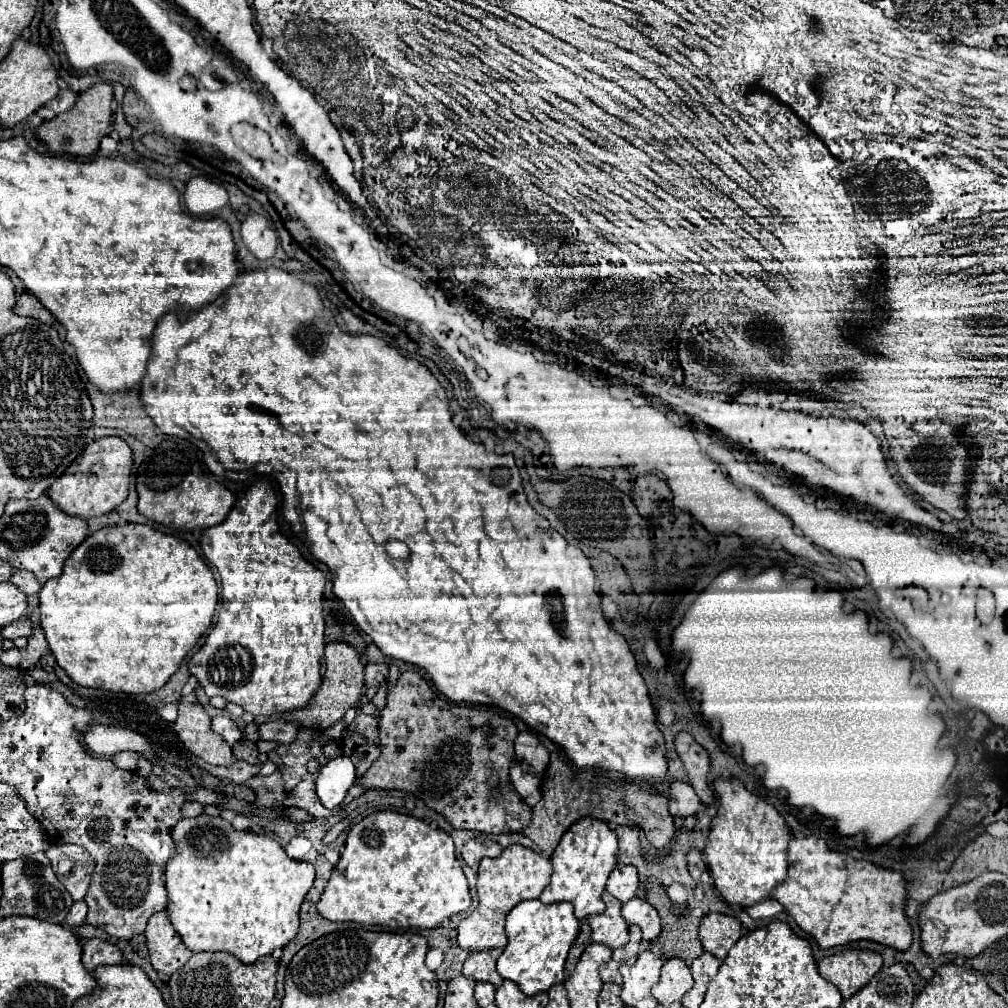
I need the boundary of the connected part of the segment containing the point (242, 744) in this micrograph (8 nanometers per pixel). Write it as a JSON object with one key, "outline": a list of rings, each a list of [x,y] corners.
{"outline":[[[239,740],[239,742],[233,744],[233,756],[237,760],[245,760],[249,764],[257,764],[259,752],[257,752],[255,742],[251,742],[251,740]]]}

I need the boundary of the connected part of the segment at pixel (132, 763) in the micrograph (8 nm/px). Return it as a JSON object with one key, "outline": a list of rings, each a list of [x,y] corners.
{"outline":[[[119,752],[113,756],[113,762],[123,770],[137,770],[137,752]]]}

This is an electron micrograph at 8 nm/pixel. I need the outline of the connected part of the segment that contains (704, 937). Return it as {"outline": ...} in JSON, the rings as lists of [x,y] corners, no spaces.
{"outline":[[[707,914],[699,926],[699,938],[705,952],[711,952],[721,962],[725,960],[729,948],[741,938],[741,922],[725,914]]]}

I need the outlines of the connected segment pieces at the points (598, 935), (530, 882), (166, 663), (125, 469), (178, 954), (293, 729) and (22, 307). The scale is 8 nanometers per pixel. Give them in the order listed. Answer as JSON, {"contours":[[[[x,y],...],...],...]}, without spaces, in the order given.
{"contours":[[[[603,892],[601,898],[607,906],[605,912],[587,918],[591,932],[593,932],[591,940],[615,950],[615,948],[621,948],[623,944],[629,942],[629,928],[627,928],[627,922],[621,918],[621,902],[617,902],[607,892]]],[[[513,844],[507,846],[497,858],[483,858],[477,872],[477,898],[479,906],[459,922],[457,944],[465,950],[487,950],[487,948],[505,948],[505,914],[515,908],[519,902],[529,898],[539,898],[553,874],[551,860],[543,854]]],[[[125,524],[125,526],[109,526],[109,528],[97,530],[95,534],[85,538],[73,550],[73,554],[65,562],[63,574],[59,578],[47,580],[45,586],[39,592],[41,628],[45,632],[49,650],[53,652],[57,664],[67,672],[67,676],[79,686],[103,688],[103,690],[127,692],[127,694],[147,694],[147,692],[155,692],[155,690],[163,688],[165,682],[177,672],[177,668],[181,666],[181,662],[187,656],[187,652],[197,644],[201,634],[205,634],[207,628],[211,626],[211,618],[215,614],[215,606],[217,606],[217,584],[215,584],[213,572],[203,562],[203,558],[195,552],[195,548],[191,548],[185,540],[181,540],[177,536],[163,534],[163,532],[153,530],[151,526],[145,526],[145,524]]],[[[117,436],[93,440],[83,450],[83,454],[65,470],[65,474],[51,484],[47,496],[55,502],[55,506],[59,506],[63,512],[71,516],[79,518],[103,516],[115,510],[127,498],[131,466],[133,466],[133,454],[125,440]]],[[[161,910],[149,918],[145,938],[151,966],[167,976],[183,968],[183,964],[193,956],[193,952],[183,944],[181,936],[173,930],[167,910]]],[[[269,720],[263,726],[259,726],[261,740],[275,740],[281,744],[291,744],[299,732],[299,726],[295,722],[287,720]]],[[[23,292],[23,294],[19,296],[17,304],[13,306],[13,312],[19,314],[19,316],[37,318],[37,320],[41,320],[41,322],[45,322],[45,324],[51,324],[51,322],[55,320],[53,314],[51,314],[49,310],[45,310],[45,306],[43,306],[33,294],[29,294],[29,292]]]]}

